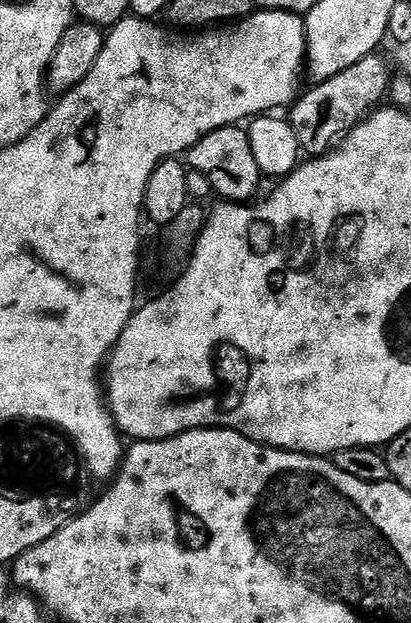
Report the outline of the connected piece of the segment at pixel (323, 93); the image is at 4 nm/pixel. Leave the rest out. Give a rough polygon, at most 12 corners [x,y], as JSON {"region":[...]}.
{"region":[[373,53],[291,104],[301,152],[315,157],[389,94]]}

